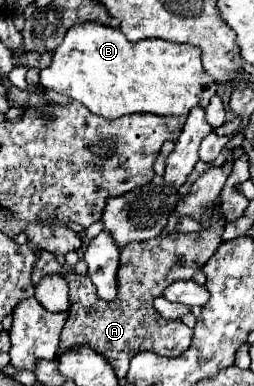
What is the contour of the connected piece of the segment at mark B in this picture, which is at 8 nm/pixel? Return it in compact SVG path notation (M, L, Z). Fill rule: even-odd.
M85 22L69 30L69 34L57 46L51 66L41 72L41 86L85 104L93 114L107 120L135 112L157 116L187 116L195 106L205 108L209 104L209 98L217 90L213 78L201 66L199 48L191 44L171 44L165 40L139 40L131 44L119 28L101 26L97 22Z

